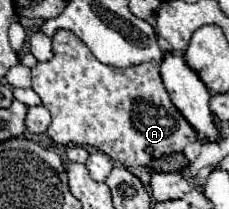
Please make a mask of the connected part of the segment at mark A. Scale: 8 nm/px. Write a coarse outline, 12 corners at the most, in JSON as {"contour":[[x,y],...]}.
{"contour":[[72,31],[32,67],[56,143],[130,169],[196,129],[158,63],[108,67]]}

